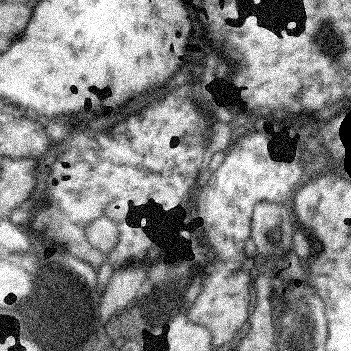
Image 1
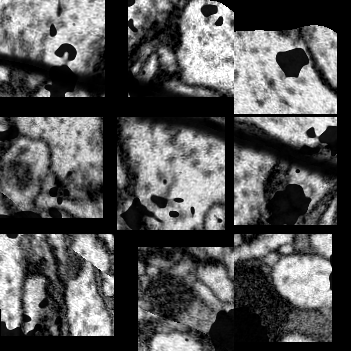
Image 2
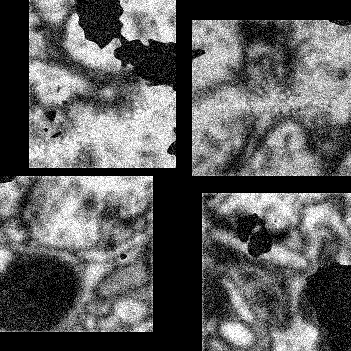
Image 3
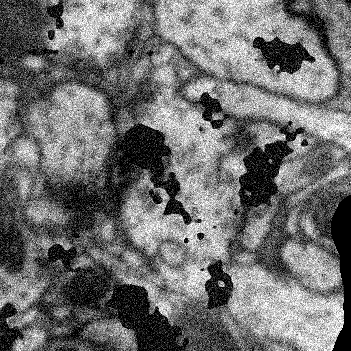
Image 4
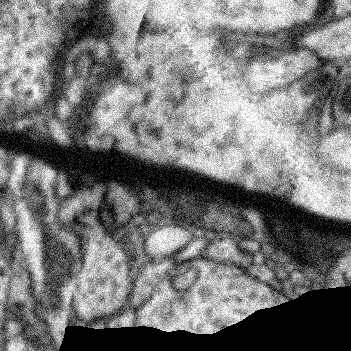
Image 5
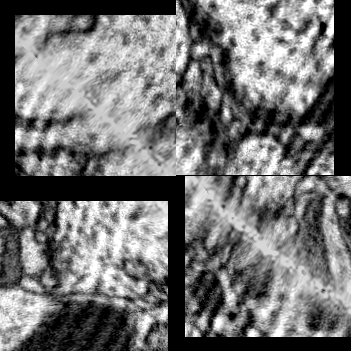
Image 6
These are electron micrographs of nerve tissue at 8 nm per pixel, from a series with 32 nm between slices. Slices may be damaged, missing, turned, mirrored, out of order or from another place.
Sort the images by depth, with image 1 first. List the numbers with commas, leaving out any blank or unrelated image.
1, 2, 5, 3, 6, 4

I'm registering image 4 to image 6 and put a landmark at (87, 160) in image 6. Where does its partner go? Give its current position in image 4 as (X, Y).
(240, 120)

